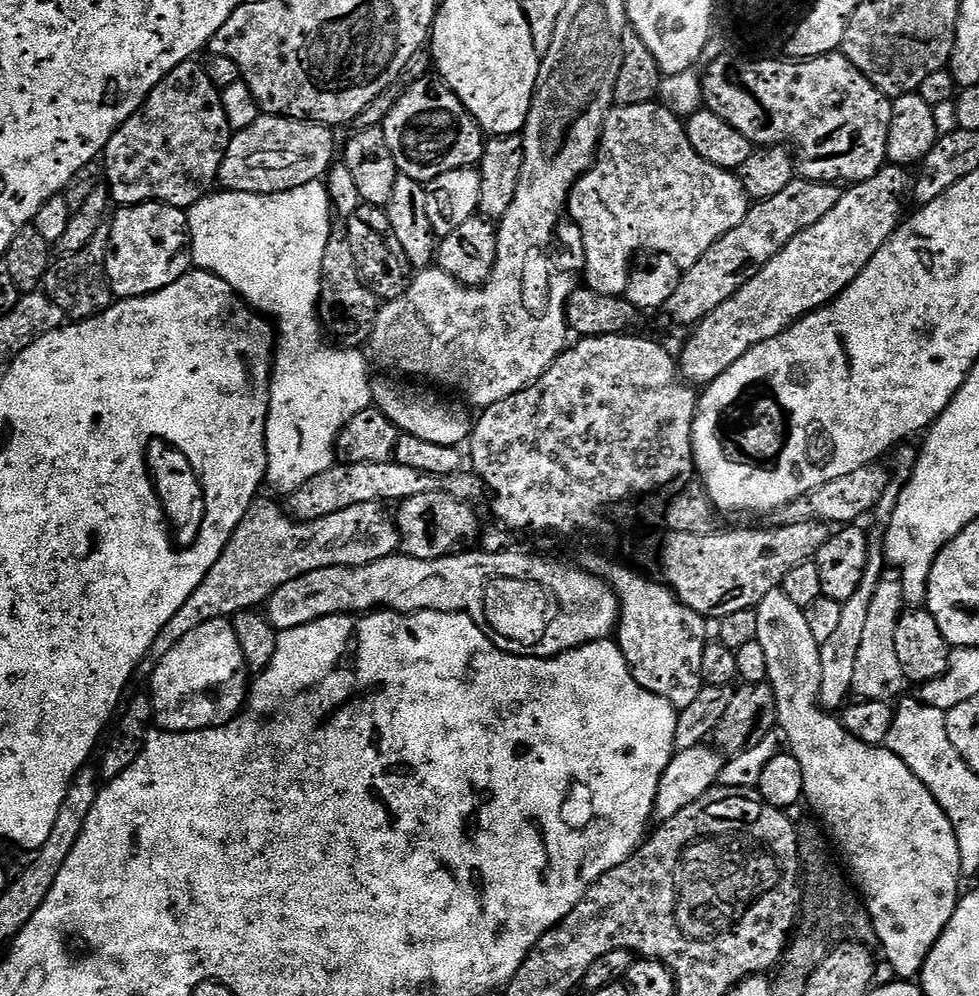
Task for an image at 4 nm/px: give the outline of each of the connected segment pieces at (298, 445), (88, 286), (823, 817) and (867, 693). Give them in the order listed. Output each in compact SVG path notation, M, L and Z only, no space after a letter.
M320 180L269 196L219 191L203 196L187 209L190 260L199 271L213 272L222 278L249 308L276 323L280 337L277 340L275 337L274 355L270 360L268 421L264 427L266 484L276 492L289 494L334 464L336 437L350 418L369 411L372 404L370 375L363 351L324 344L326 336L318 315L322 254L326 254L326 242L332 236L334 211L327 187Z
M102 227L82 250L69 256L53 259L44 275L42 291L44 295L64 312L69 321L91 320L111 308L114 303L112 288L108 285L108 275L104 273L104 256L108 252L108 229Z
M778 587L770 594L766 594L762 598L762 602L756 605L754 611L757 616L755 640L762 646L762 651L766 654L767 683L771 684L774 690L774 698L776 699L776 723L779 731L784 731L784 736L788 739L789 745L787 744L787 747L792 755L798 758L798 766L802 766L803 799L806 804L808 800L809 806L820 815L818 817L819 823L826 829L838 856L838 851L840 851L841 857L839 856L839 859L842 861L843 867L850 873L851 883L855 885L863 899L864 906L868 910L868 917L872 920L872 928L876 931L876 940L878 944L884 947L884 956L888 959L889 966L900 975L897 977L917 977L924 965L925 957L928 956L929 950L935 946L936 939L940 937L944 927L950 922L950 918L956 909L956 901L962 895L962 887L960 888L960 880L962 881L960 855L958 854L958 838L954 834L954 826L950 822L950 818L946 818L946 814L942 810L942 806L934 798L934 794L930 794L930 790L926 790L924 783L913 774L910 766L906 766L906 762L902 762L902 758L898 758L886 746L863 744L861 740L854 738L845 730L843 723L837 717L836 720L832 717L835 715L829 714L813 701L812 705L810 701L804 700L804 680L815 681L820 675L820 644L814 642L814 634L810 634L810 626L806 626L804 609L794 606L794 602L790 602L790 598L786 598L786 594Z
M899 579L879 581L870 602L870 614L862 629L862 644L858 646L858 660L854 662L851 691L861 700L888 700L888 683L901 671L898 654L894 650L894 626L905 607Z

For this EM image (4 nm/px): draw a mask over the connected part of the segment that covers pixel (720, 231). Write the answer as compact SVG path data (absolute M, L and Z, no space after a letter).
M659 102L620 107L620 289L628 291L628 273L634 267L632 255L645 248L648 254L663 254L687 270L725 236L742 218L750 201L735 171L719 168L702 158L690 146L688 129L681 117Z

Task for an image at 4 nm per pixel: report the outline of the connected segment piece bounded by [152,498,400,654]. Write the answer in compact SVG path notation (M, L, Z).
M263 498L252 504L206 578L154 638L152 646L157 653L168 652L190 630L206 622L228 620L238 612L263 605L274 590L294 582L294 578L302 578L302 574L310 574L310 570L366 566L397 555L400 547L396 521L383 512L379 503L350 506L312 521L295 519L281 505L280 508Z

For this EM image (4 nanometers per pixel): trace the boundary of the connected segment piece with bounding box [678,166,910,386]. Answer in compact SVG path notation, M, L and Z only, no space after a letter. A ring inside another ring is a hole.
M885 166L878 170L878 174L874 174L874 178L864 180L861 184L853 184L847 190L841 191L830 214L818 218L814 226L806 226L806 230L790 238L790 242L786 242L786 246L782 246L782 250L774 254L774 258L766 262L764 269L754 274L754 278L750 278L750 282L746 282L746 286L742 286L738 294L734 294L734 298L722 302L718 310L714 310L705 320L695 325L691 329L692 337L685 342L680 356L678 352L678 371L681 377L692 386L713 384L723 372L734 366L734 362L738 362L738 358L742 358L742 354L746 354L746 350L782 334L801 316L823 308L831 302L832 297L844 292L846 286L850 286L850 282L854 282L854 278L862 274L870 258L874 258L874 254L882 250L884 243L901 223L900 199L903 198L904 191L907 188L909 191L910 188L910 180L908 184L908 176L904 172L907 171L900 166Z

